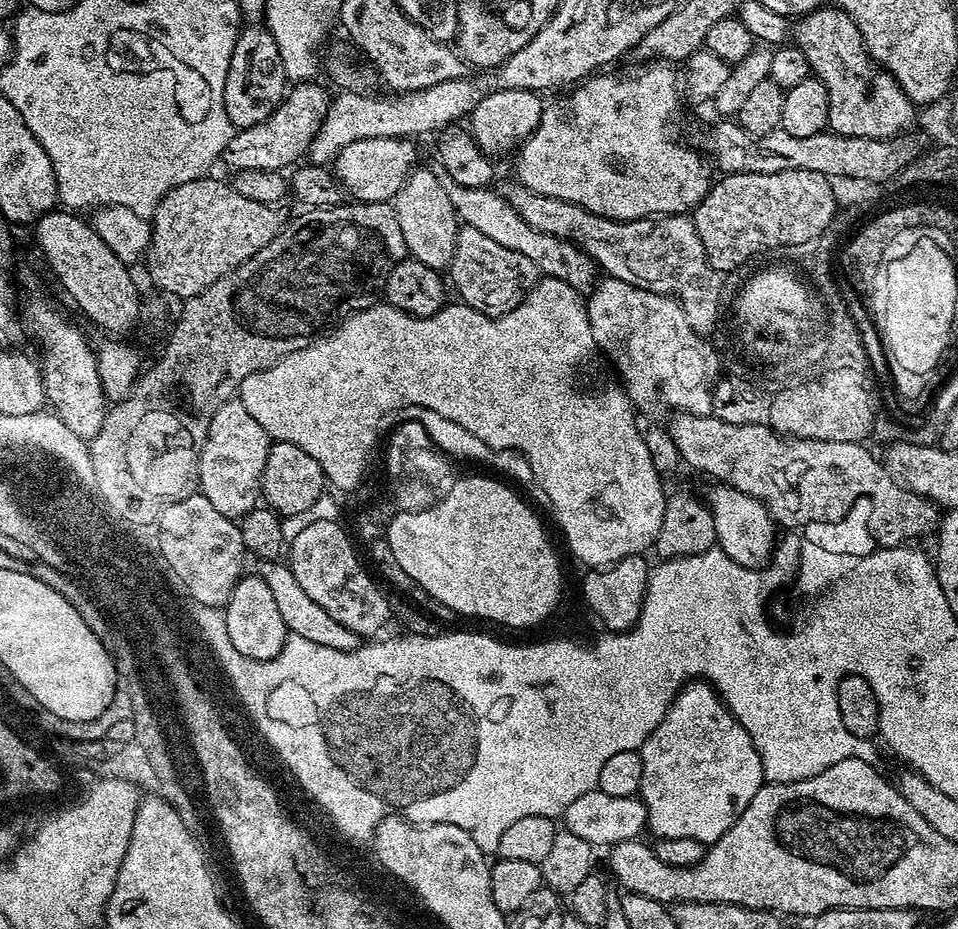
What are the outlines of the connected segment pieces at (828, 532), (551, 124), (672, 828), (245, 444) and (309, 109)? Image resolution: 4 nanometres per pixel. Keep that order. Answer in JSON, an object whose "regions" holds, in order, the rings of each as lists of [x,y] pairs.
{"regions":[[[[673,411],[669,416],[672,417],[666,421],[668,433],[674,438],[674,446],[678,446],[680,459],[687,467],[689,464],[708,476],[714,476],[721,485],[737,488],[760,500],[781,529],[795,530],[805,537],[808,535],[823,554],[862,557],[872,552],[874,545],[881,549],[898,548],[914,542],[910,540],[919,536],[931,537],[940,527],[941,509],[925,496],[907,492],[883,463],[864,449],[863,443],[797,440],[780,435],[768,424],[734,426],[734,422],[722,422],[722,418],[711,414],[699,416]]],[[[648,62],[645,68],[636,68],[633,70],[632,73],[627,76],[624,72],[612,72],[616,70],[608,70],[605,71],[603,74],[593,74],[583,82],[577,83],[575,87],[571,89],[572,92],[569,96],[564,96],[561,100],[556,100],[553,102],[552,105],[545,107],[540,114],[540,125],[533,130],[531,134],[529,134],[527,140],[524,141],[523,144],[520,145],[518,151],[515,153],[514,159],[516,159],[516,180],[518,184],[524,188],[532,192],[537,192],[540,195],[549,196],[550,198],[558,198],[564,199],[566,202],[577,204],[580,207],[584,207],[587,211],[592,211],[594,214],[598,216],[605,216],[606,218],[610,218],[611,220],[637,220],[638,218],[646,218],[647,216],[679,216],[681,214],[687,213],[689,210],[695,209],[696,205],[700,203],[700,200],[709,190],[710,187],[710,179],[708,180],[708,168],[710,169],[710,164],[707,159],[701,153],[697,152],[695,148],[689,148],[687,144],[681,142],[678,139],[677,133],[676,136],[672,133],[672,115],[676,112],[676,107],[679,106],[680,100],[682,101],[682,92],[681,89],[678,87],[678,72],[676,72],[671,63],[668,62]]],[[[707,682],[685,683],[662,722],[638,751],[642,758],[642,786],[638,796],[646,806],[647,831],[661,840],[694,838],[699,844],[711,846],[726,834],[726,830],[730,830],[730,826],[734,826],[742,810],[750,806],[750,798],[754,798],[761,784],[765,783],[762,762],[758,758],[758,750],[754,750],[754,742],[750,742],[750,734],[742,730],[731,710]]],[[[239,398],[227,400],[218,406],[214,418],[210,418],[210,430],[206,430],[206,442],[200,455],[199,495],[205,496],[210,506],[214,506],[214,510],[223,516],[239,518],[257,507],[261,499],[262,470],[272,443],[268,432],[258,426]]],[[[304,82],[287,89],[284,100],[276,107],[274,114],[258,126],[239,129],[226,146],[222,157],[232,170],[270,170],[278,172],[287,169],[287,164],[295,165],[307,153],[312,139],[318,134],[328,113],[330,95],[317,82]]]]}

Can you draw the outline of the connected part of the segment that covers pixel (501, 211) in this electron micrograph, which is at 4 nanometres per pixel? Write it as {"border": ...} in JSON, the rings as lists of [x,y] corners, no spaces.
{"border":[[[448,182],[445,183],[444,188],[453,204],[457,221],[463,227],[479,230],[482,234],[488,235],[494,242],[499,242],[510,250],[518,250],[518,254],[530,258],[530,262],[534,262],[534,266],[538,266],[538,270],[544,276],[553,276],[566,282],[566,286],[570,286],[575,292],[588,294],[596,287],[598,265],[575,240],[564,239],[554,234],[532,229],[526,224],[524,217],[512,208],[503,195],[498,196],[489,187],[467,188],[461,184]]]}

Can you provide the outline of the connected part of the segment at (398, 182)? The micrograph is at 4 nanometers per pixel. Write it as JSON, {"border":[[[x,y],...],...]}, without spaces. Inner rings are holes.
{"border":[[[362,138],[358,142],[350,142],[337,154],[334,161],[334,175],[340,181],[340,187],[345,193],[352,192],[351,199],[361,204],[383,204],[398,195],[406,184],[416,163],[416,148],[408,138]]]}

